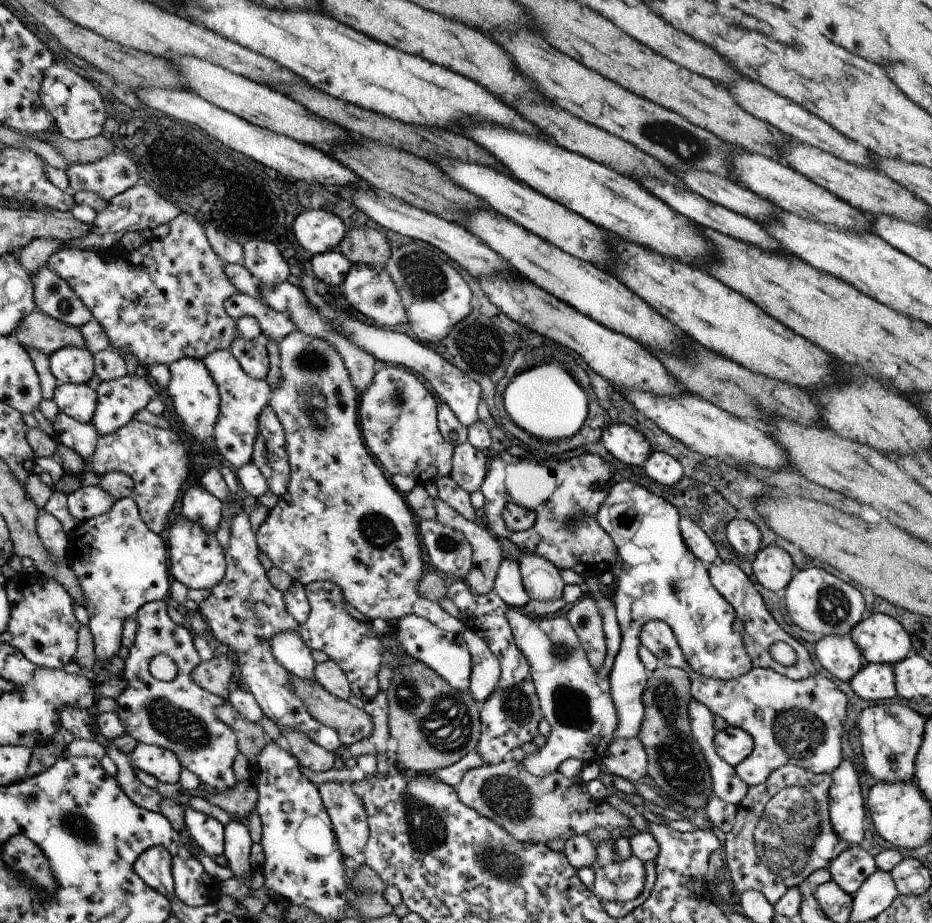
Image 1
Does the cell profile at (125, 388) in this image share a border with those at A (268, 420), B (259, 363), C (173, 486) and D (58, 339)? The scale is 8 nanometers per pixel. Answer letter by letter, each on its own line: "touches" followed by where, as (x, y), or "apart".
A: apart
B: apart
C: touches (116, 430)
D: apart

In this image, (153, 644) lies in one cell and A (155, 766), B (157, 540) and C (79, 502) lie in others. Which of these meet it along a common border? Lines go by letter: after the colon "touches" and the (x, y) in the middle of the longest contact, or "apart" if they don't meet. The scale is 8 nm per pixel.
A: touches (162, 747)
B: touches (145, 603)
C: apart

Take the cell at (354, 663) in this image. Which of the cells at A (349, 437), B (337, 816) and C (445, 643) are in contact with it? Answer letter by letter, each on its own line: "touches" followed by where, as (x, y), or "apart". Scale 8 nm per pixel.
A: touches (330, 582)
B: apart
C: touches (399, 643)

